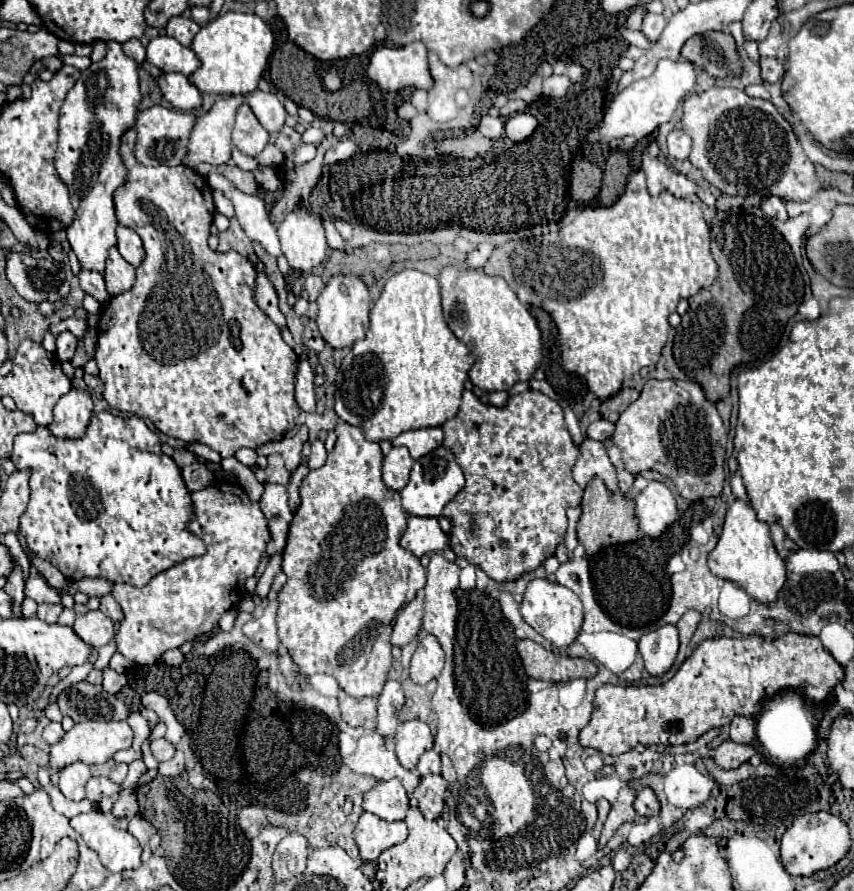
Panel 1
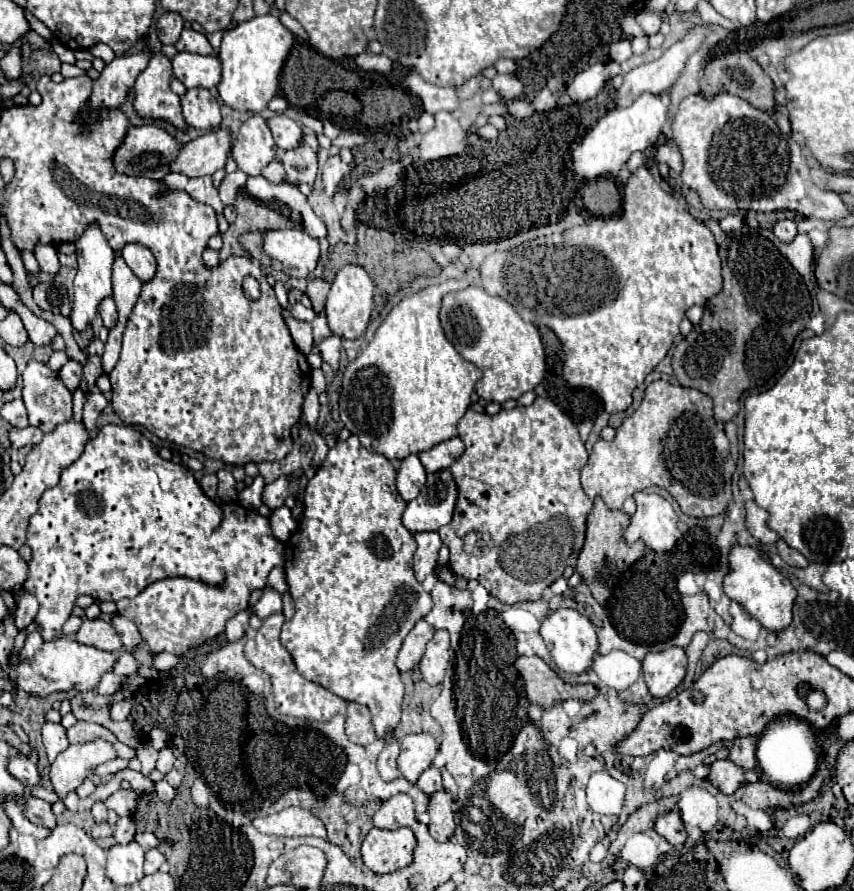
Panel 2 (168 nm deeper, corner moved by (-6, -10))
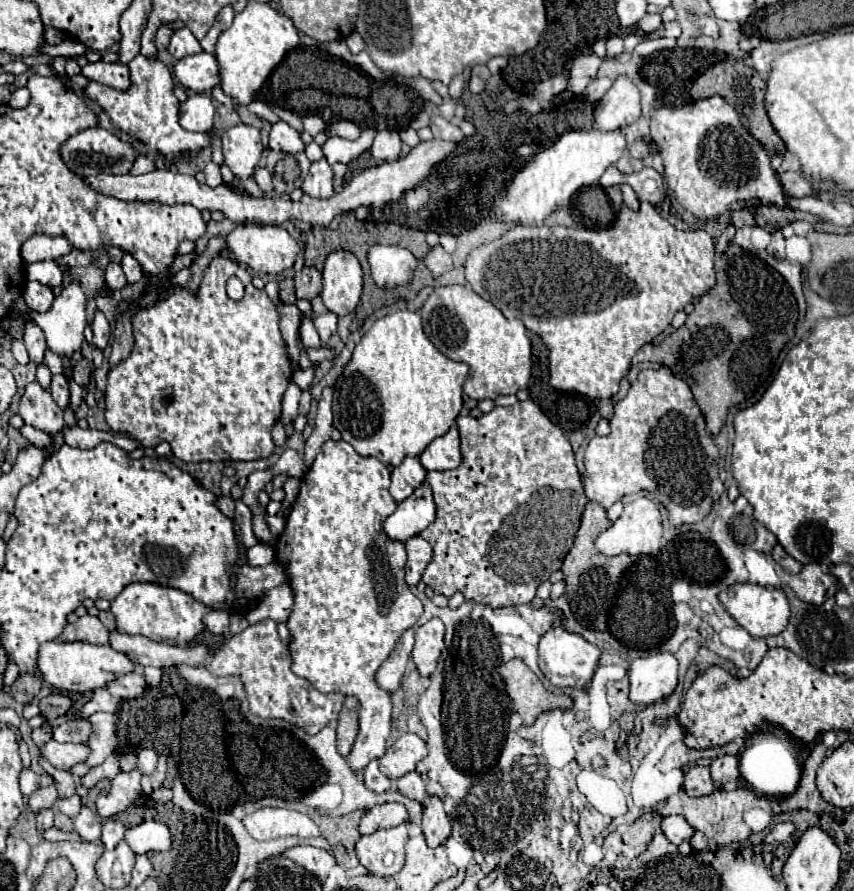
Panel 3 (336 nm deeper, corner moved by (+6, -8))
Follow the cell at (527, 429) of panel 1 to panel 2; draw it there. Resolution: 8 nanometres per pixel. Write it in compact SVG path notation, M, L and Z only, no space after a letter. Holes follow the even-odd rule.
M536 398L530 406L516 406L514 410L500 410L498 414L490 416L486 412L476 412L476 410L468 410L464 414L464 418L458 422L458 436L464 442L464 452L460 458L454 460L452 464L452 476L458 484L458 502L456 502L456 510L454 510L454 518L450 524L442 526L438 530L442 542L450 548L450 560L448 566L456 576L464 576L466 580L478 580L492 596L496 596L500 602L504 604L516 604L516 602L524 602L524 600L540 600L542 592L556 580L562 576L564 568L570 564L576 564L578 554L584 546L584 530L586 530L586 516L592 510L592 500L584 494L582 486L580 486L580 470L584 468L586 460L588 460L588 452L586 446L578 434L576 424L550 400L550 398ZM550 526L550 534L542 534L540 530Z

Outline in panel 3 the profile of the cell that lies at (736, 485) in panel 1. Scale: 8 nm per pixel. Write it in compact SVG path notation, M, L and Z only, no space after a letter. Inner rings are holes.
M738 496L734 502L734 516L730 520L730 532L736 544L744 548L752 548L764 554L770 554L772 548L778 544L776 536L768 532L752 514L752 506L744 496Z

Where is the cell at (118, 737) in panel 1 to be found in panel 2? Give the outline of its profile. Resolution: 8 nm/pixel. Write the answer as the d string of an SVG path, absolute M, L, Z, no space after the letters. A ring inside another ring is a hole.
M104 738L68 746L50 766L52 786L60 796L66 796L68 792L76 790L100 764L114 758L116 750Z

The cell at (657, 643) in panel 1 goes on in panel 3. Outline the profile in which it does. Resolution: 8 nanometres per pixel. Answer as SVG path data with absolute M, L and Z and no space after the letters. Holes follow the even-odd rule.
M656 652L646 658L636 658L630 664L628 676L630 676L630 700L634 704L652 706L652 704L662 702L664 698L668 698L674 692L674 688L678 684L678 662L676 662L674 654L670 654L670 652Z

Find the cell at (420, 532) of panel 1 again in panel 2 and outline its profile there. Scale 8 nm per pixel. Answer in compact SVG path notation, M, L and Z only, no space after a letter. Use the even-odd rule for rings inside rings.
M418 532L414 538L418 542L418 550L414 552L414 574L422 582L428 574L434 572L438 564L438 550L442 546L442 540L438 532Z

